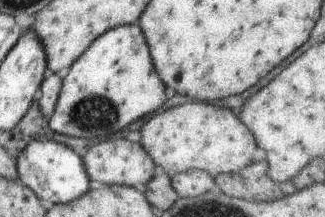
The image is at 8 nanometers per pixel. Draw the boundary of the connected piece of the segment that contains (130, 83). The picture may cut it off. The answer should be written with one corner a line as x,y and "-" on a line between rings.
138,24
118,26
114,30
107,30
101,34
86,49
86,52
79,56
79,59
63,74
60,94
52,113
48,118
49,127
52,132
60,135
68,135
76,138
107,139
114,132
122,130
130,123
144,118
146,114
153,114
166,102
164,84
154,72
154,64
148,54
148,46
144,40
144,34

